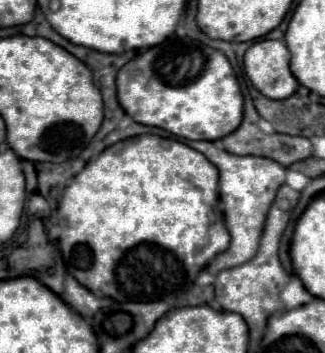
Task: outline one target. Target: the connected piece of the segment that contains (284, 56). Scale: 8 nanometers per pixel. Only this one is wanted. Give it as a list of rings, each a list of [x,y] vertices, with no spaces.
[[[263,39],[253,43],[245,53],[245,71],[251,83],[269,99],[291,97],[299,81],[289,69],[291,53],[283,41]]]

